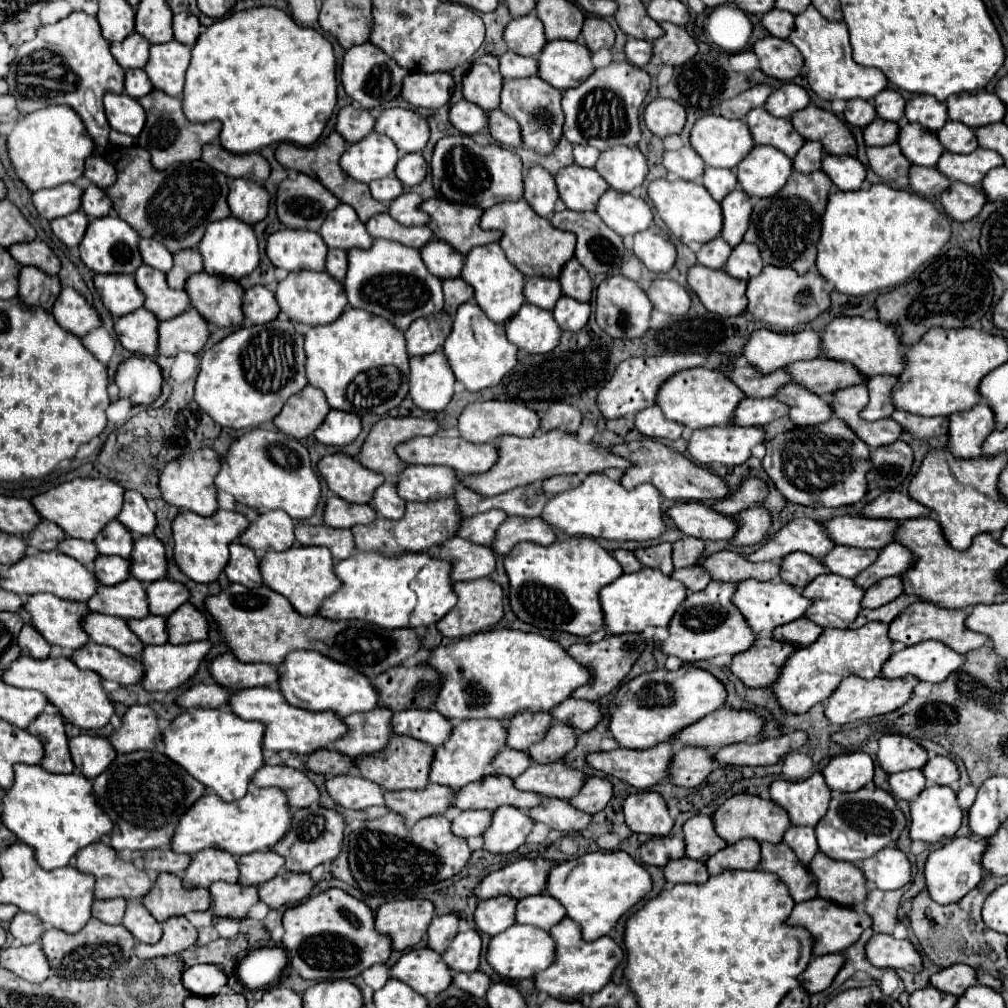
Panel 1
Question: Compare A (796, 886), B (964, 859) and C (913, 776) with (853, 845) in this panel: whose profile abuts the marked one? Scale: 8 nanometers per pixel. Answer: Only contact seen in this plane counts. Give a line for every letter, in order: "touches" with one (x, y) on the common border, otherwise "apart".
A: apart
B: apart
C: touches (892, 795)

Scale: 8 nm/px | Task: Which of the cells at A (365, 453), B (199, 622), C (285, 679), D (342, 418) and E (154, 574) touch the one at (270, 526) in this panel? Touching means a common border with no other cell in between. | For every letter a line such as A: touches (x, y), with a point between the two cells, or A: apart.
A: apart
B: apart
C: apart
D: apart
E: apart

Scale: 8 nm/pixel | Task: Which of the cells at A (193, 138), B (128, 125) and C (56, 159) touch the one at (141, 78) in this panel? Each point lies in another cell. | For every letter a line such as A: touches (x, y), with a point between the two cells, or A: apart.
A: touches (146, 94)
B: touches (130, 96)
C: apart

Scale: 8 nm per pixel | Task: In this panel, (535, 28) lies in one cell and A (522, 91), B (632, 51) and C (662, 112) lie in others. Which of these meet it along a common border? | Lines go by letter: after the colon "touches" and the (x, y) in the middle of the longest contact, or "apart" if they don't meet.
A: apart
B: apart
C: apart

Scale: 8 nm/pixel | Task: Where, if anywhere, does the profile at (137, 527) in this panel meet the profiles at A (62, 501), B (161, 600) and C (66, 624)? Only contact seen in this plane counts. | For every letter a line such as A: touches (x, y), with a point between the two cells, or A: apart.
A: touches (122, 504)
B: apart
C: apart

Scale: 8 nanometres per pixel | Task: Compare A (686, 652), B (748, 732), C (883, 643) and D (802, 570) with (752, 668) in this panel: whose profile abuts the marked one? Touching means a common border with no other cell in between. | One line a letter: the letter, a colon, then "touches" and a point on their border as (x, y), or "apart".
A: touches (744, 649)
B: apart
C: touches (781, 667)
D: apart

